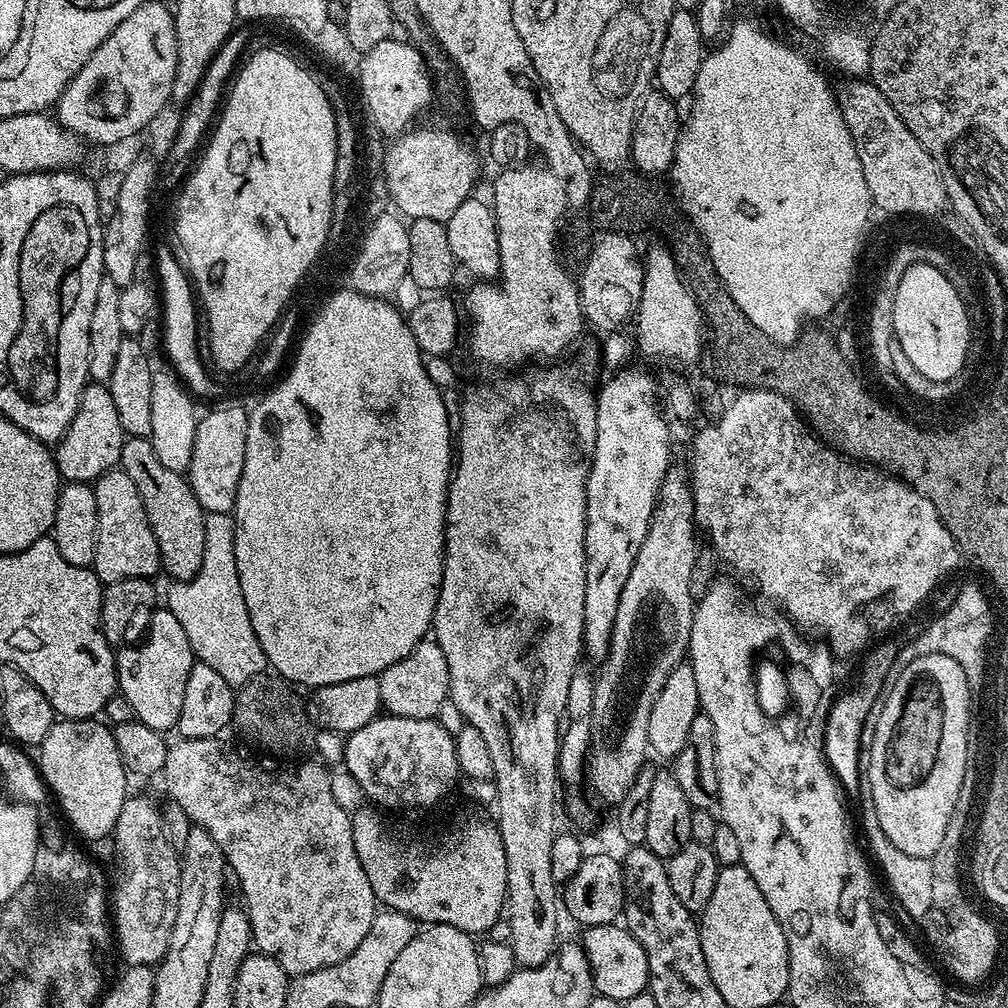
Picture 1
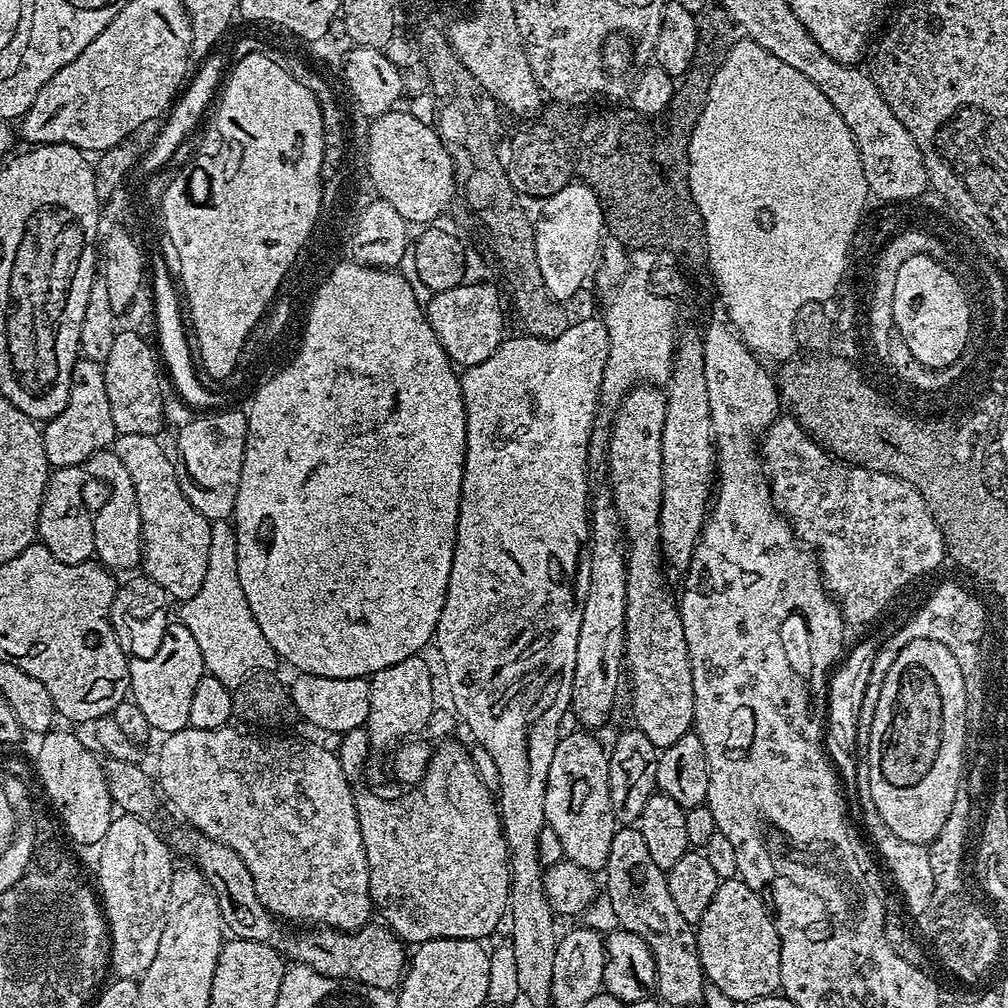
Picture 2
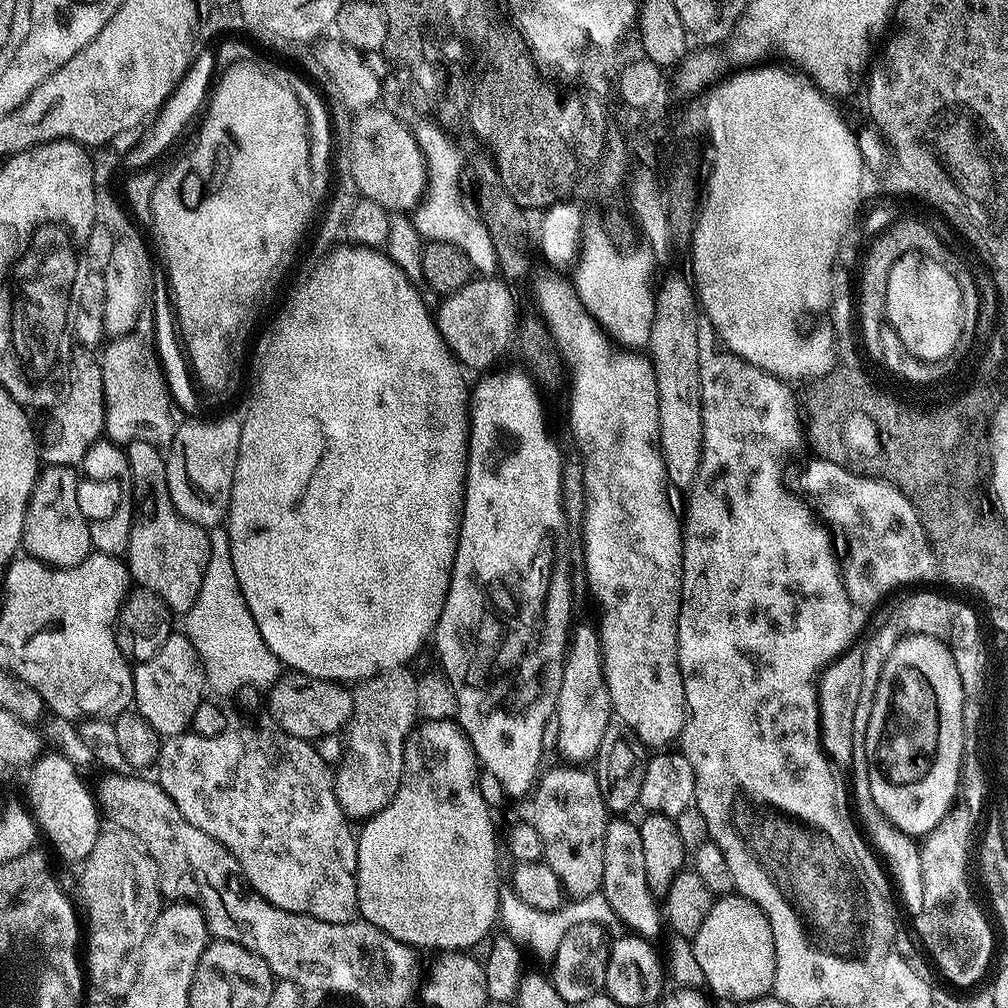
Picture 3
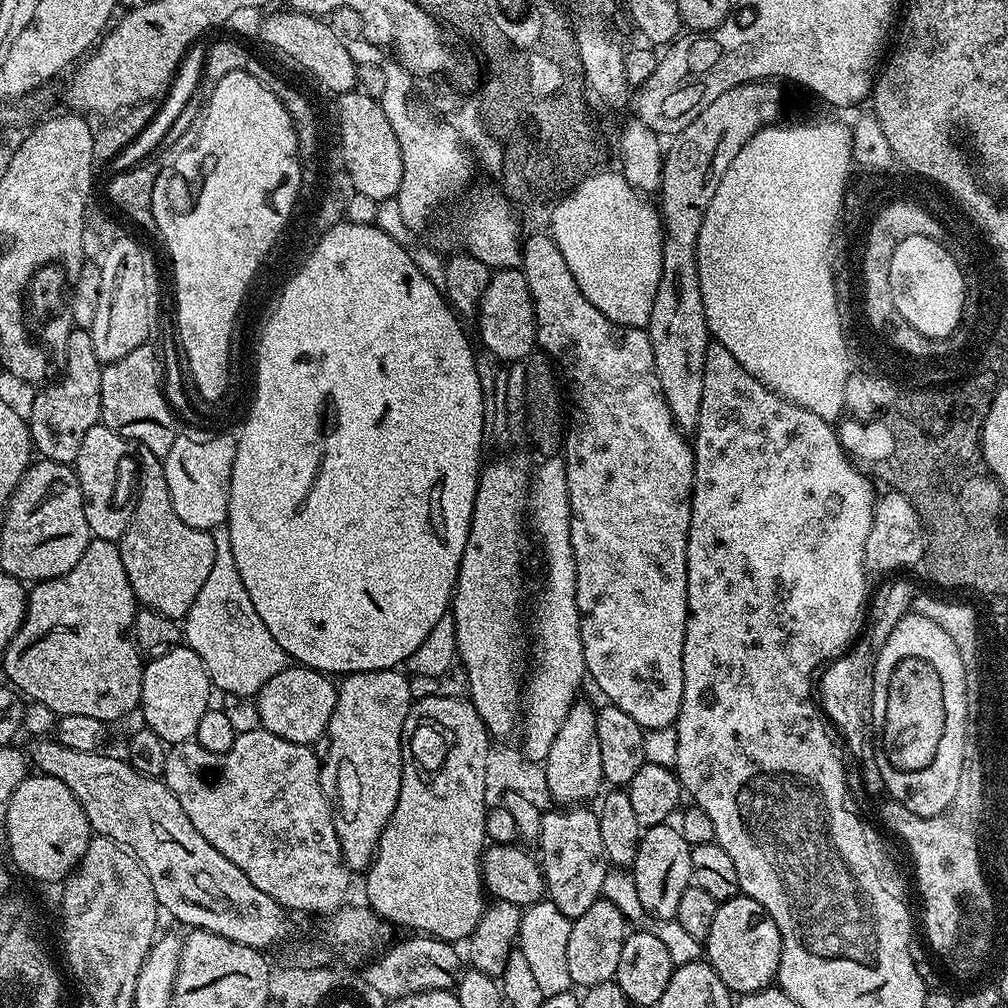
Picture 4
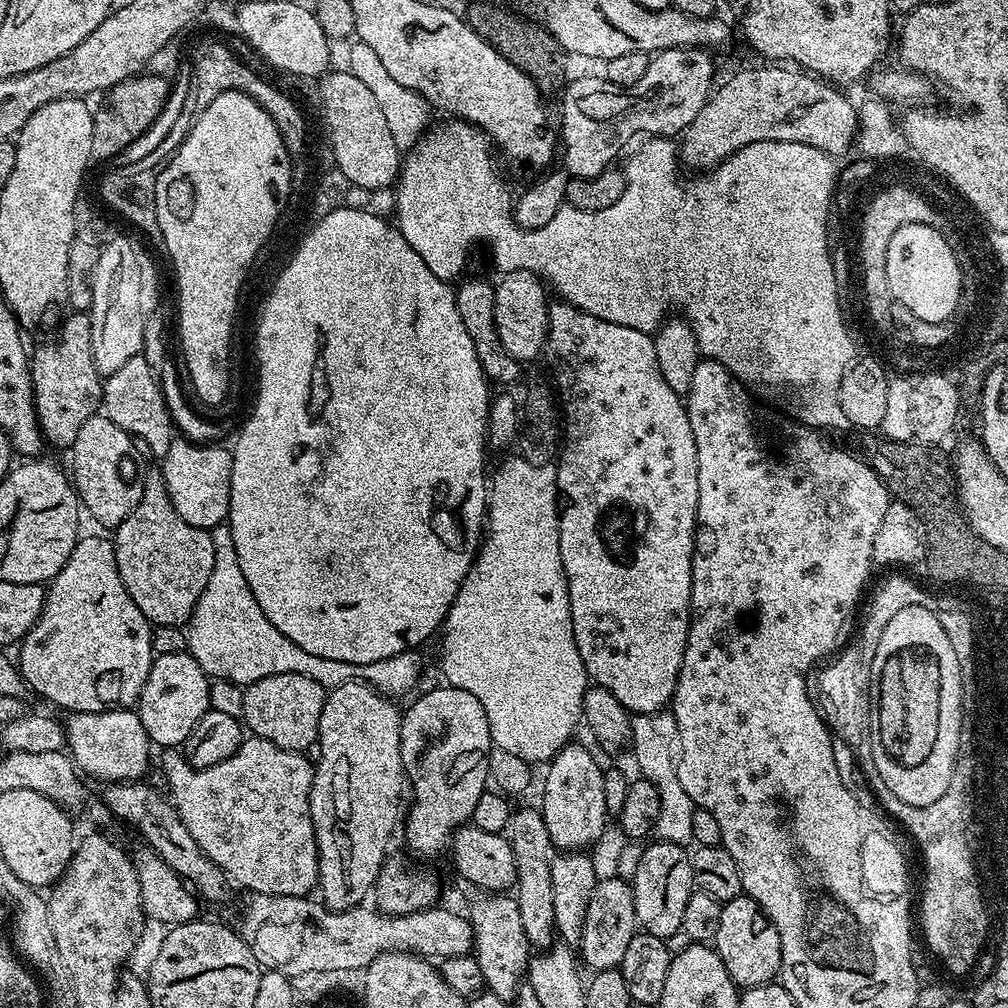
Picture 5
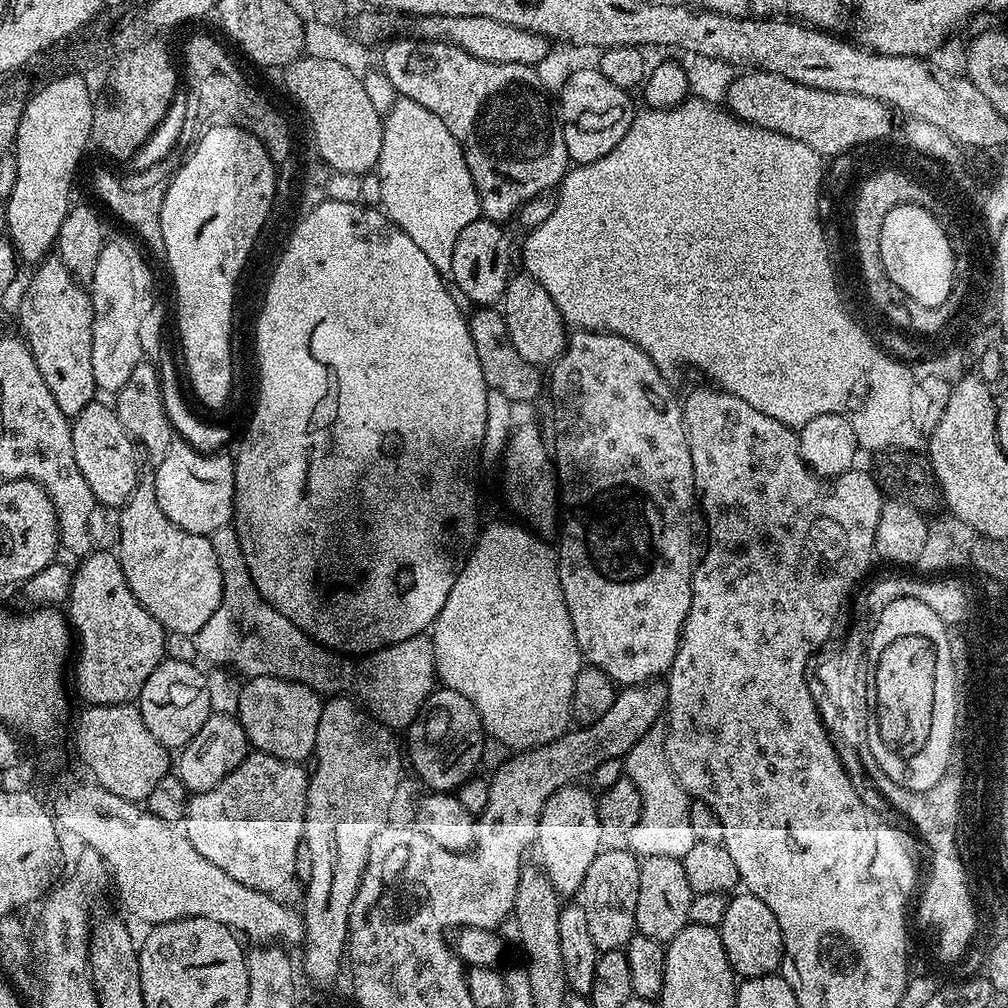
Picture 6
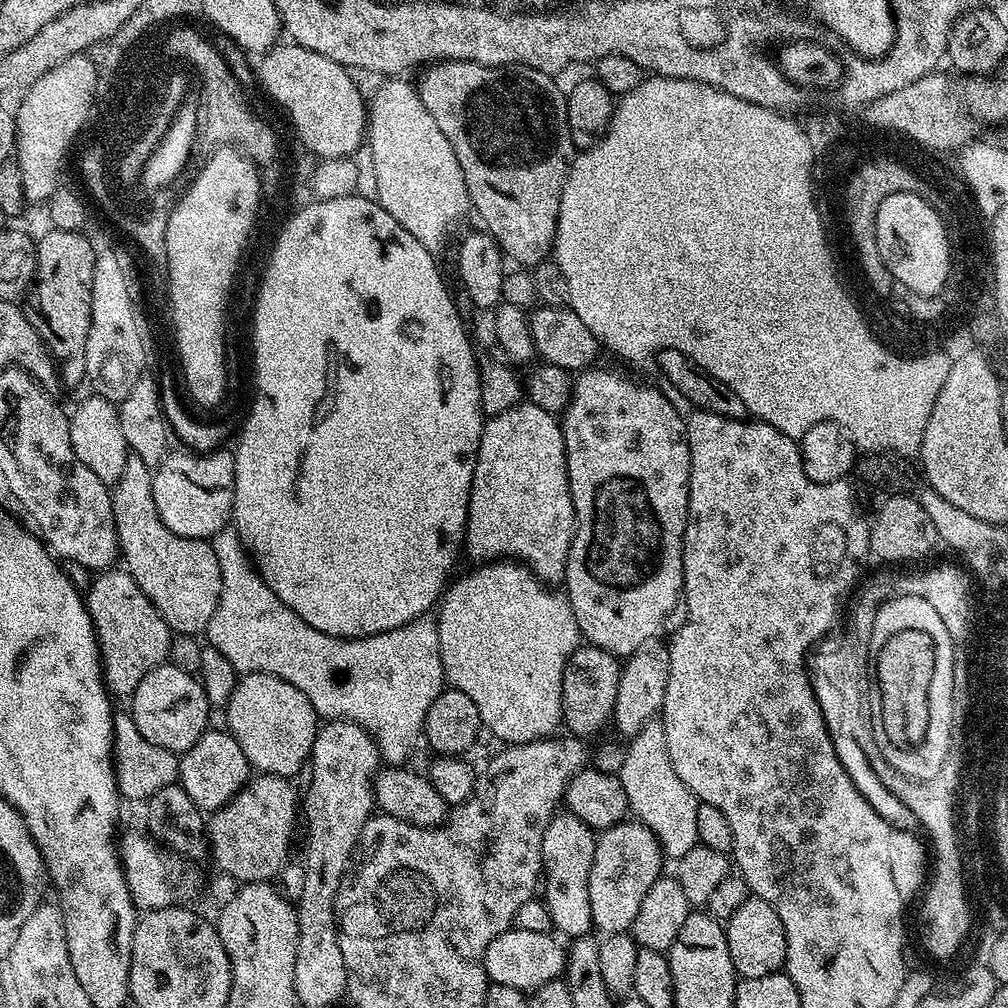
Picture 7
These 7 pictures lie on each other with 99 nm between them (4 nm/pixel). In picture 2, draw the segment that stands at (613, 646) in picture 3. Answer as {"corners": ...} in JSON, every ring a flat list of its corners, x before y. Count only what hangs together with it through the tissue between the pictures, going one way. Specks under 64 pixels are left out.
{"corners":[[637,386,625,394,613,418,612,437,609,438,608,480,612,483,610,495,616,509,623,539,626,541,626,567,628,569,628,600,624,614,624,657,626,680,632,683,632,716,634,726,658,750,674,746,678,738,693,731,694,686,690,674,690,658,686,634,682,630,677,601,668,593,664,581,665,565,660,555,660,502,662,500,662,426,666,422,666,398,656,386]]}

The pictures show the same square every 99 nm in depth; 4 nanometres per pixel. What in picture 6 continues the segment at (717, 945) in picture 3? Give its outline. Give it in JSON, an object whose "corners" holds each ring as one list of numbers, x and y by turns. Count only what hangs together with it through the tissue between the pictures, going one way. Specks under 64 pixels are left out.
{"corners":[[735,896,729,899,726,918,722,918,718,929,733,973,740,978,779,973,784,959,784,943,778,918,774,918,774,910,770,910,770,906,766,906,766,902,762,902,762,898,757,896]]}

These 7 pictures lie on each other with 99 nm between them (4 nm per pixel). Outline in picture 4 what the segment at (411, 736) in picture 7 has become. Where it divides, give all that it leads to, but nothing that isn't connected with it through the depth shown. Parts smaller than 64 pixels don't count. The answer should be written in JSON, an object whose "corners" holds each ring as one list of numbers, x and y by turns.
{"corners":[[221,526,212,532,214,542,214,567,206,577,202,590,198,590,198,598,194,598,194,606,190,606,187,616,182,620,182,640,187,647,202,658,204,668,212,680,213,689,224,694,255,697,257,692,284,668,289,667,290,657,278,642,274,642,274,634,266,630,262,618,258,618,258,610,254,610,254,602,250,602,250,594,246,594,246,586,242,586,242,578,238,578,238,570,234,566,234,550,230,550,230,534,227,527]]}

